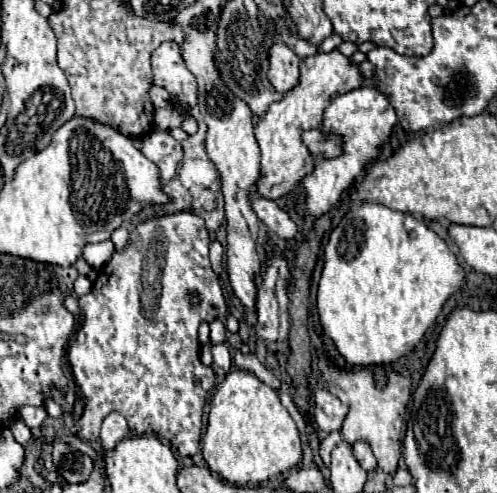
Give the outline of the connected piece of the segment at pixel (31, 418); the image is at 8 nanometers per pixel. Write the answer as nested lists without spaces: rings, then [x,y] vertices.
[[[25,406],[19,410],[19,418],[23,418],[23,422],[33,428],[33,426],[41,426],[41,422],[47,418],[47,412],[43,406],[33,408],[33,406]]]

